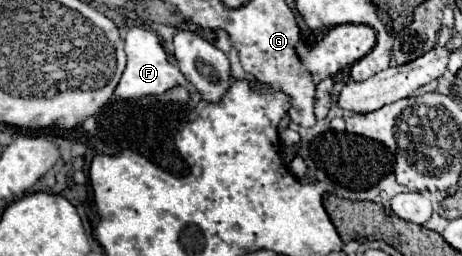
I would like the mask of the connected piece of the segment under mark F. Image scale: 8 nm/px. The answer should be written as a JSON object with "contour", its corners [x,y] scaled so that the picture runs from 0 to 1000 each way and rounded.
{"contour":[[[290,102],[273,125],[268,141],[268,195],[277,211],[277,250],[273,273],[247,352],[251,383],[264,391],[299,391],[325,367],[355,367],[359,352],[377,344],[377,336],[398,336],[416,375],[429,375],[429,352],[398,305],[398,289],[390,281],[390,266],[381,250],[364,242],[364,219],[338,141],[338,125],[307,109],[307,102]]]}

